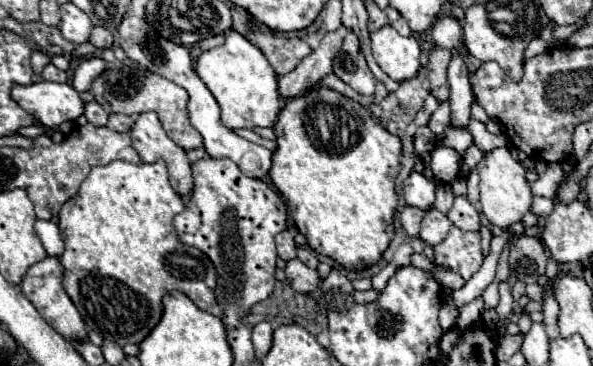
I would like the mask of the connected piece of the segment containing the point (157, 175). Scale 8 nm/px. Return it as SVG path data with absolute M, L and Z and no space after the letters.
M117 160L117 162L111 162L111 164L107 164L107 166L95 166L95 168L89 172L89 176L85 178L85 182L81 184L79 192L63 204L63 208L61 208L61 212L59 212L59 230L61 230L63 242L65 242L65 252L63 252L63 256L59 258L61 264L65 266L65 280L63 280L63 284L65 284L65 290L67 290L69 298L73 300L73 304L77 306L77 310L81 312L81 316L83 316L83 320L85 320L85 324L87 324L89 330L101 334L105 340L117 342L119 346L125 346L125 344L131 344L131 342L133 342L133 344L141 344L141 342L149 336L151 328L155 328L155 324L159 324L159 320L161 320L161 298L163 298L167 292L179 290L179 292L183 292L183 294L187 294L201 310L209 310L209 308L215 304L215 284L217 284L215 266L211 264L211 260L209 260L201 250L197 250L197 248L193 248L193 246L181 244L181 242L179 242L179 236L177 236L177 232L175 232L175 228L173 228L173 218L175 218L175 214L183 212L183 208L185 208L185 204L183 204L181 196L179 196L177 192L173 192L171 184L169 184L167 166L165 166L163 160L153 162L153 164L147 164L147 162L131 164L131 162Z

